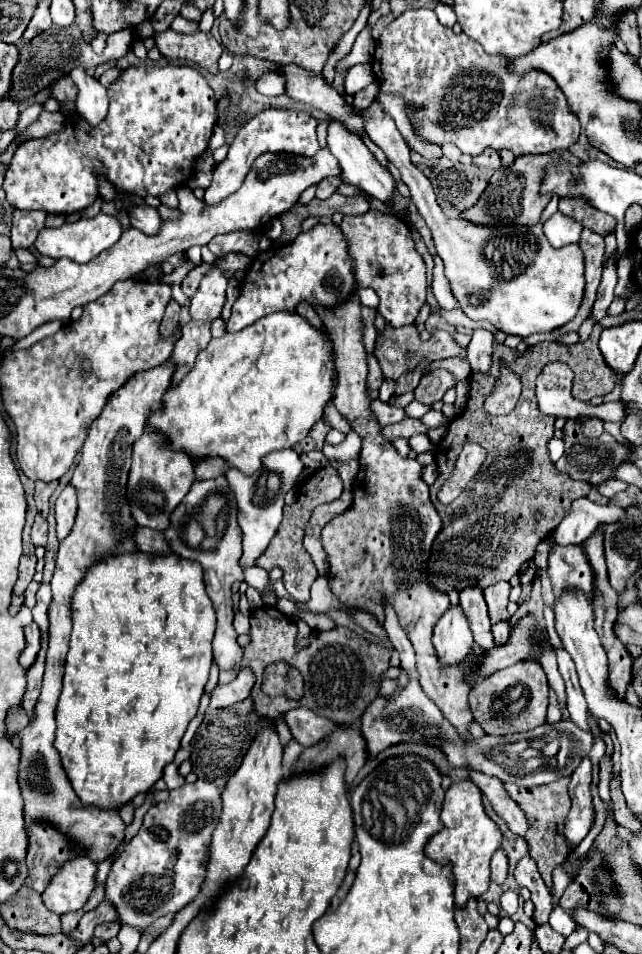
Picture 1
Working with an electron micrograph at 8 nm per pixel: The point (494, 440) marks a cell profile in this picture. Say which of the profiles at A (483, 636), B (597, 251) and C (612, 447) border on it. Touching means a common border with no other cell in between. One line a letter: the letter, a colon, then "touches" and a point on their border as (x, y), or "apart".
A: touches (472, 586)
B: touches (543, 342)
C: touches (557, 468)

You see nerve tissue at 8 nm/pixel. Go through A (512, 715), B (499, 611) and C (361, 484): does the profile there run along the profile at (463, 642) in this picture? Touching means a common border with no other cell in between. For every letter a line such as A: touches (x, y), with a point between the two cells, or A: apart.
A: apart
B: apart
C: touches (433, 647)

